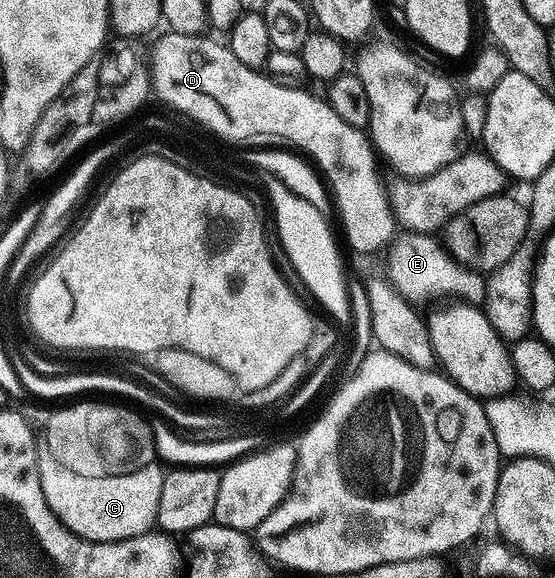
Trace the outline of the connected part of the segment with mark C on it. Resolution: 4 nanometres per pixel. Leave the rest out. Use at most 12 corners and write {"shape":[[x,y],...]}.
{"shape":[[38,449],[55,516],[89,542],[150,533],[166,471],[78,477]]}

